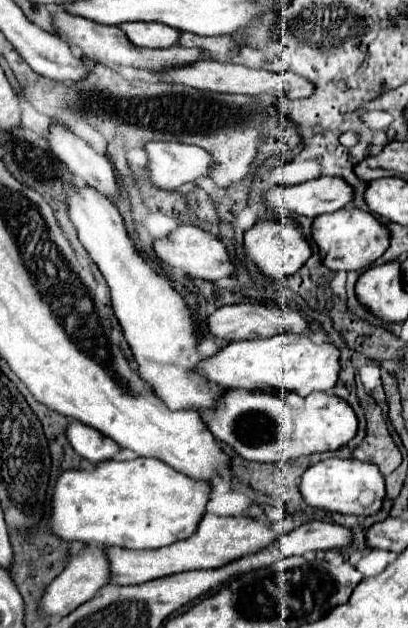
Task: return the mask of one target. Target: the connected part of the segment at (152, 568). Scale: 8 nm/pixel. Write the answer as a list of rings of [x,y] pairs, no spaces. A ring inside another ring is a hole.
[[[204,514],[196,532],[190,538],[180,540],[176,544],[164,546],[158,550],[128,550],[120,546],[108,546],[106,556],[110,564],[110,582],[120,584],[120,586],[144,584],[156,578],[178,574],[178,572],[220,568],[246,554],[268,548],[274,540],[276,540],[276,534],[272,532],[270,524],[264,520],[254,520],[254,518],[244,518],[244,516]]]

